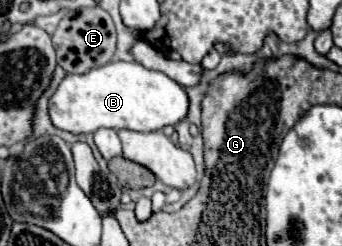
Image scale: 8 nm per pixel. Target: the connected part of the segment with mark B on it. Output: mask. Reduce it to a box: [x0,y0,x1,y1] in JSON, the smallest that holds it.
[49,62,187,134]

